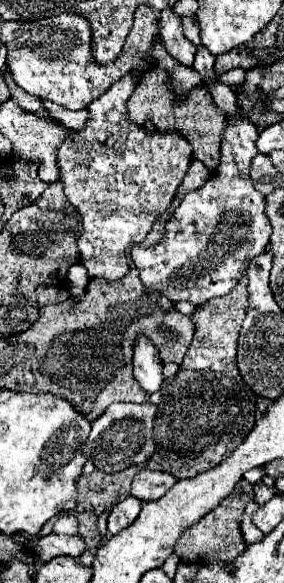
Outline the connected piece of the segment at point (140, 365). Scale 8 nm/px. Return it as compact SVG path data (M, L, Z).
M139 338L139 344L135 344L133 354L133 378L145 390L145 394L153 394L161 388L163 384L161 368L163 364L159 362L155 346L151 346L147 338Z

